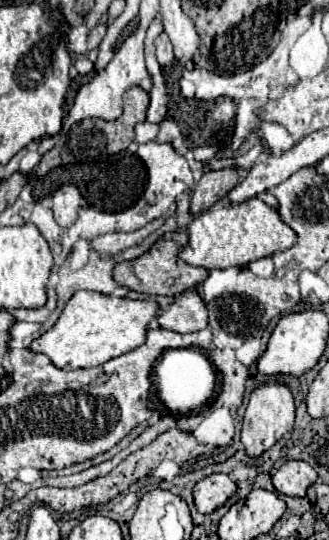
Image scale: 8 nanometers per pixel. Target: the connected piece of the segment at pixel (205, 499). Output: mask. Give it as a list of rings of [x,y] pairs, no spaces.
[[[214,473],[196,483],[194,503],[200,513],[208,515],[214,509],[222,507],[230,499],[230,495],[234,495],[234,491],[236,491],[236,483],[228,475]]]

